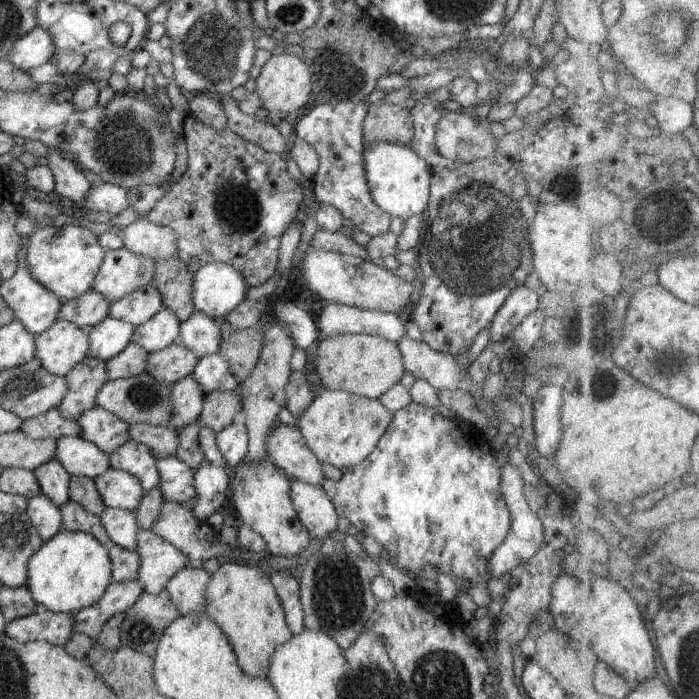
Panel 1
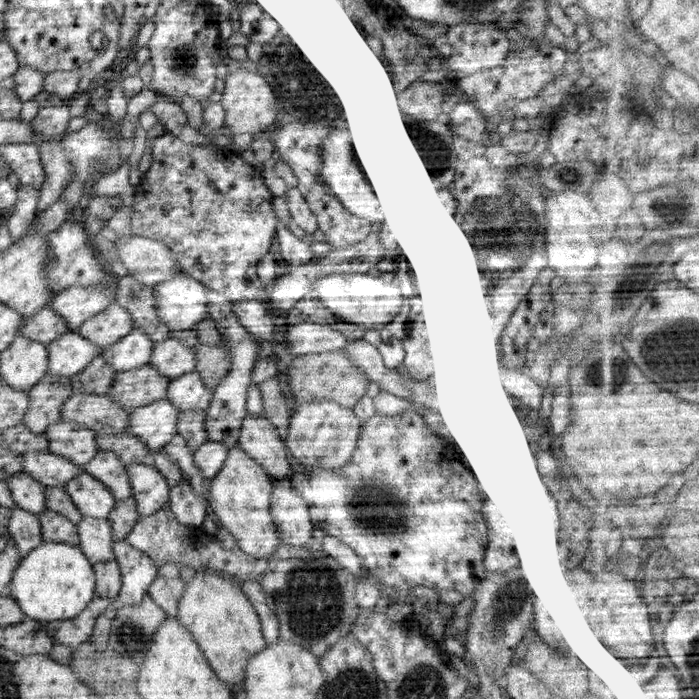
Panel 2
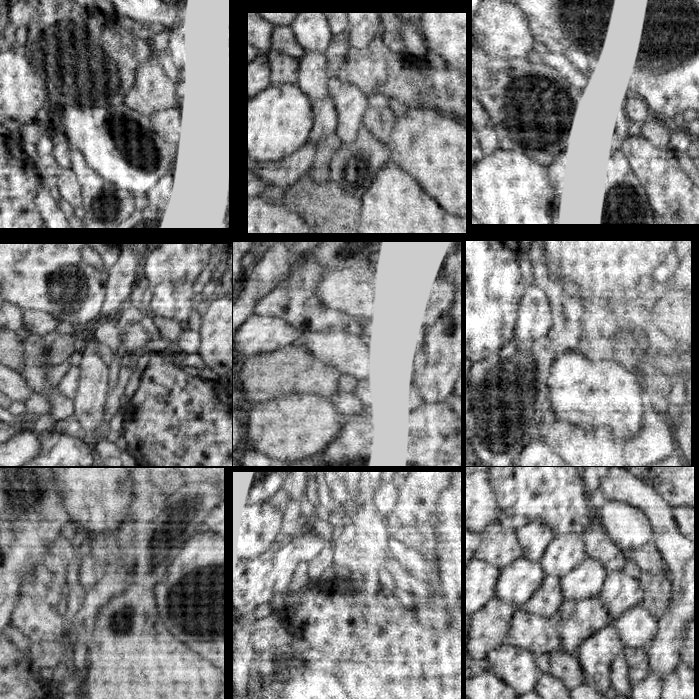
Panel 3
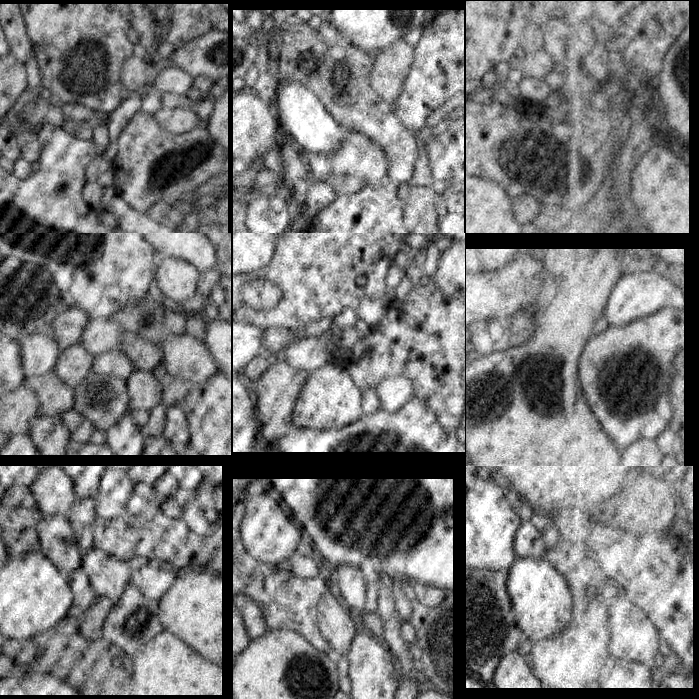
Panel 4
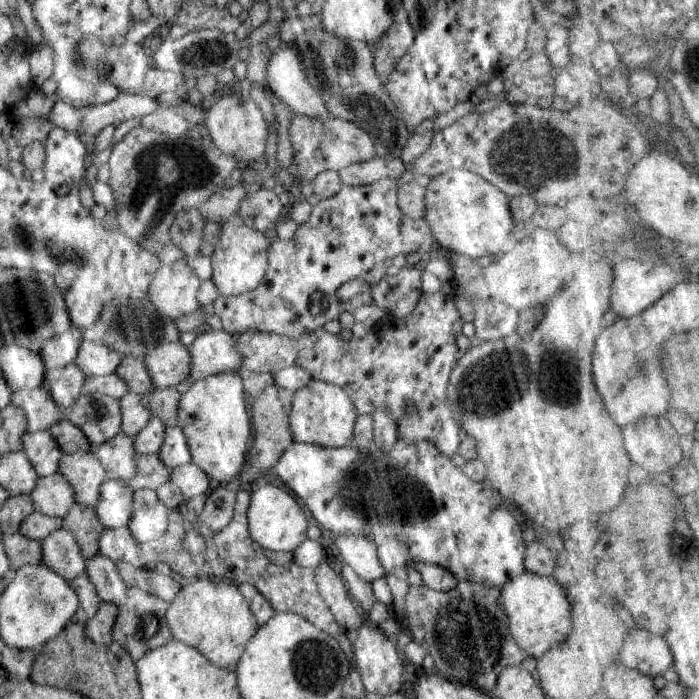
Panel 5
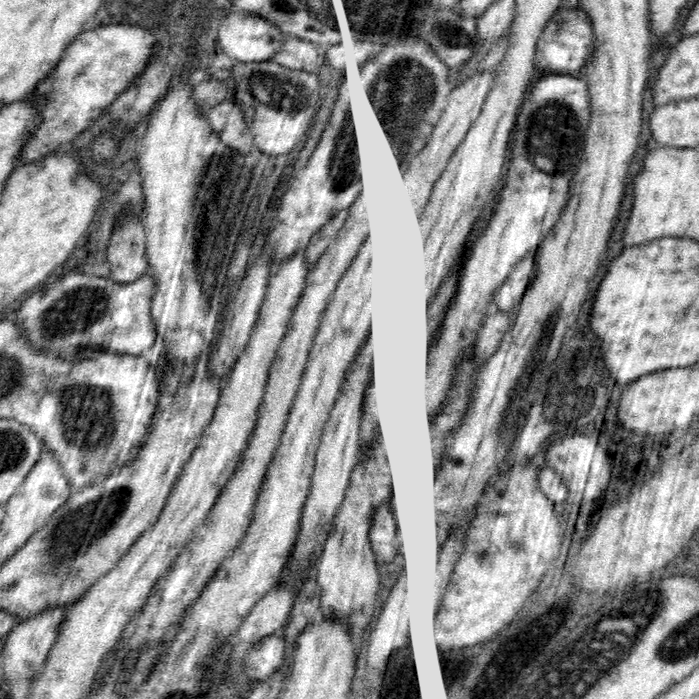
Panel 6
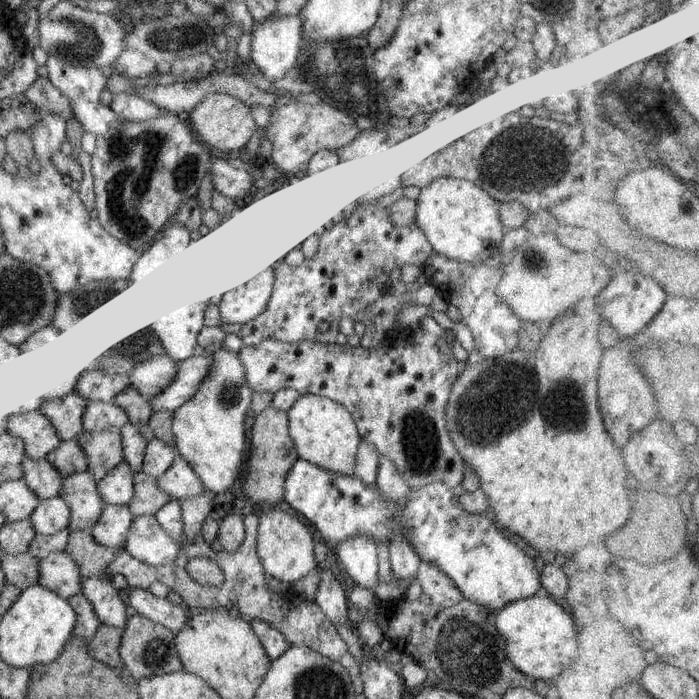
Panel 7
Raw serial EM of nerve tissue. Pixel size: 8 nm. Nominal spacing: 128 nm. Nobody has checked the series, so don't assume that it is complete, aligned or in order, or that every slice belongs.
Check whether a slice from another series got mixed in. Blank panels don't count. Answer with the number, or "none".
6

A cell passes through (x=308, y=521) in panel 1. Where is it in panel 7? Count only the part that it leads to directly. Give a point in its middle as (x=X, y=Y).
(x=286, y=548)

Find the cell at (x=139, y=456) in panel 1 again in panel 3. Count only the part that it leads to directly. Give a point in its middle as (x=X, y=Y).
(x=552, y=690)

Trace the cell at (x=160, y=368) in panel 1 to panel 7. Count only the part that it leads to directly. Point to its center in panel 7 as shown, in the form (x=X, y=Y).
(x=105, y=449)

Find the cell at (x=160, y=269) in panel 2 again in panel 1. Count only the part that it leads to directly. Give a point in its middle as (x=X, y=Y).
(x=158, y=243)

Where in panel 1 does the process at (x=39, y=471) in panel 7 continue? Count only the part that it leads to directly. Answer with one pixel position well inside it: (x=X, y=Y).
(x=108, y=432)

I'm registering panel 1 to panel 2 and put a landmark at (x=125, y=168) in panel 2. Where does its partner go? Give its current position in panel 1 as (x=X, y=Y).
(x=148, y=157)

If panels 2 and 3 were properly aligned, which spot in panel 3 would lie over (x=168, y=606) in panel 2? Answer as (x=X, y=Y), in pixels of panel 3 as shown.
(x=389, y=139)

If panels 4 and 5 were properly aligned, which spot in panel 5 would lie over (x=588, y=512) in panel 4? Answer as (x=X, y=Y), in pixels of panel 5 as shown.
(x=595, y=524)

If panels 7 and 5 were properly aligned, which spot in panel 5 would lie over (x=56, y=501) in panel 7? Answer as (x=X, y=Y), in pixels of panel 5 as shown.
(x=45, y=480)

